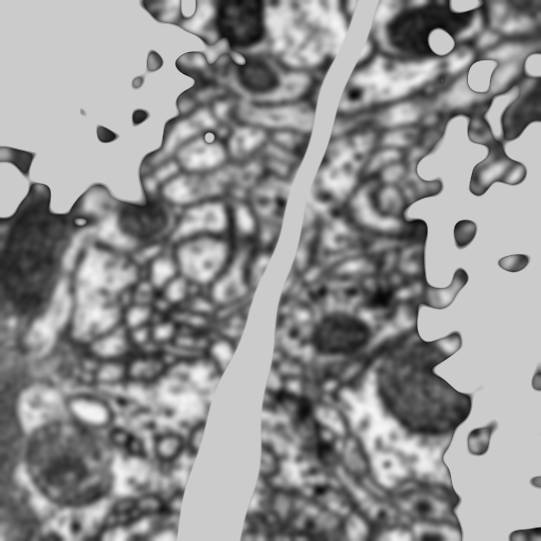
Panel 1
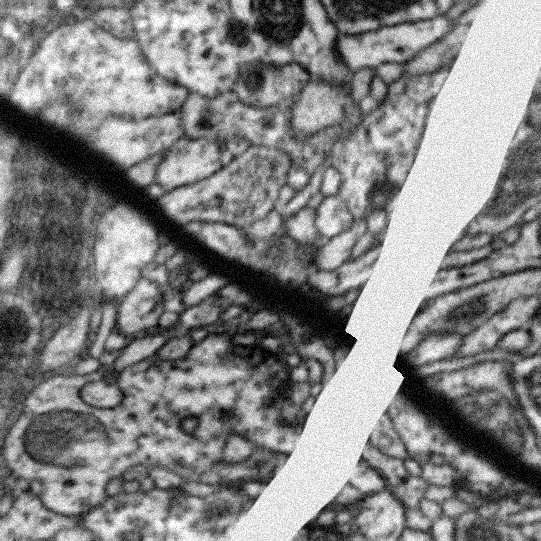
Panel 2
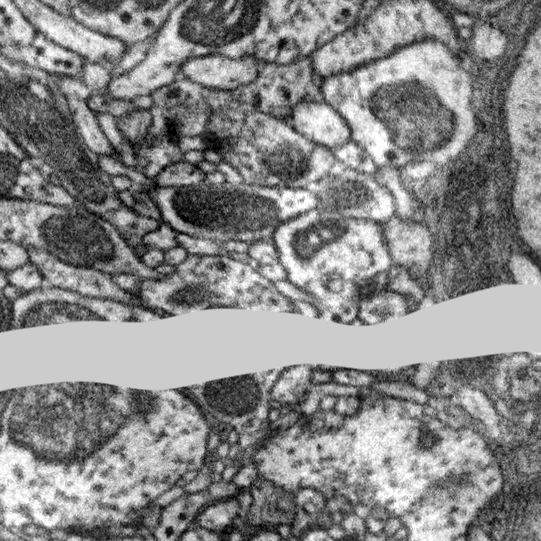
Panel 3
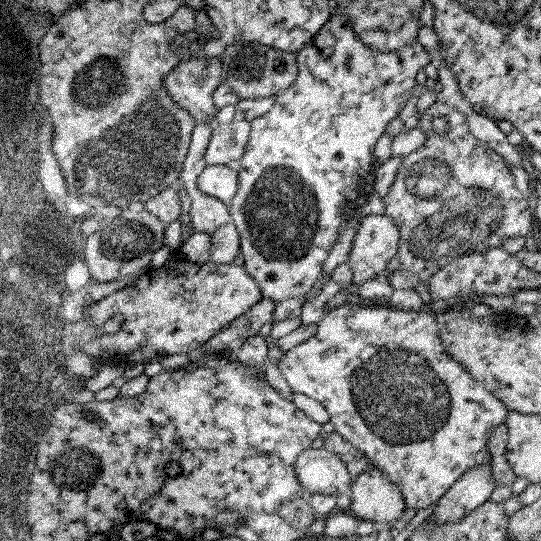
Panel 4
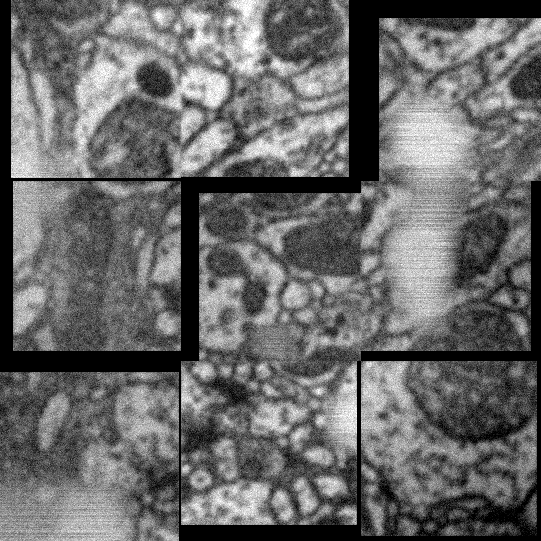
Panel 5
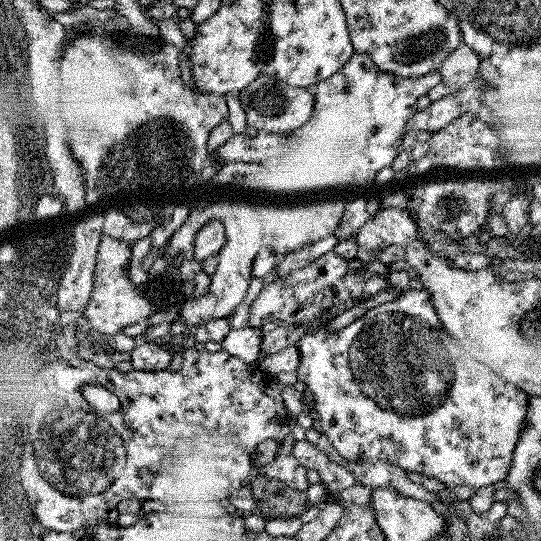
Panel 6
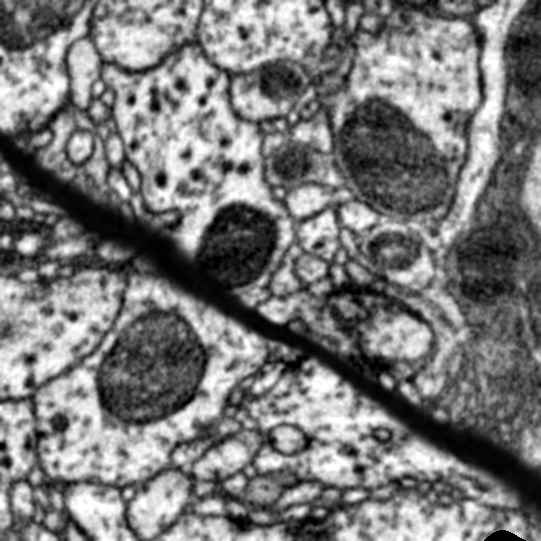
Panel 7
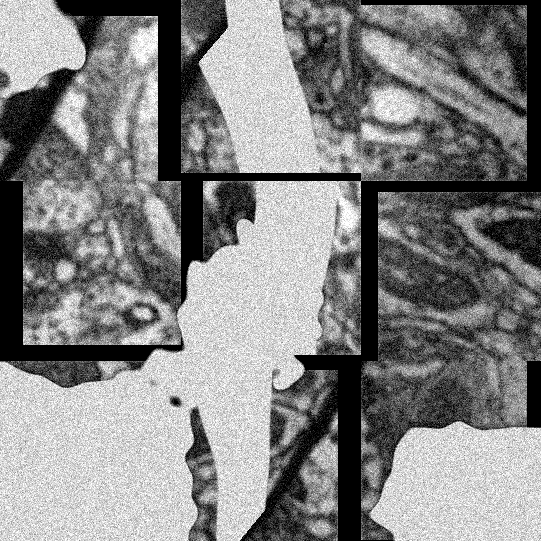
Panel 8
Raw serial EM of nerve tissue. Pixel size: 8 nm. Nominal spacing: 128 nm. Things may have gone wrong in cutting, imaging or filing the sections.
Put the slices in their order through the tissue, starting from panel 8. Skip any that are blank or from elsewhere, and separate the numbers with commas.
8, 5, 3, 2, 1, 6, 7, 4

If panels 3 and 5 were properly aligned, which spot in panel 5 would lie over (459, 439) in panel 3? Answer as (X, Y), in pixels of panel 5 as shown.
(82, 429)

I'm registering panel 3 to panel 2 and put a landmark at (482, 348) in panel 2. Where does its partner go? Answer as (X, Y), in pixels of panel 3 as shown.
(63, 277)

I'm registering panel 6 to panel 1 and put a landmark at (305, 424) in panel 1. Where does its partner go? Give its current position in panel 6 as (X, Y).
(276, 402)

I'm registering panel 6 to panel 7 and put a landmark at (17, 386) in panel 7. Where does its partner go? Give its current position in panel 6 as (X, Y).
(531, 382)

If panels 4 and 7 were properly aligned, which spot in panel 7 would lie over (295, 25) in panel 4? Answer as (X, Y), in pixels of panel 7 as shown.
(239, 35)

